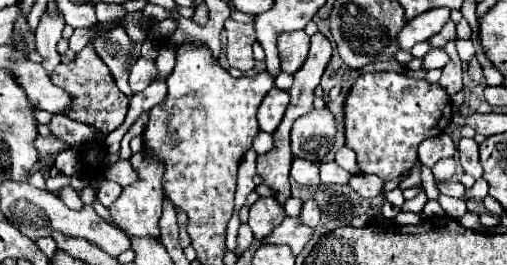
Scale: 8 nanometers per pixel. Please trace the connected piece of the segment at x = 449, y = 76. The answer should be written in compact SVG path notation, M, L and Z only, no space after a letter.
M455 40L445 46L445 52L449 54L451 60L445 64L443 76L439 78L439 84L445 86L445 92L449 96L453 96L453 94L457 94L463 88L463 84L461 84L461 60L459 60L457 50L455 50Z

